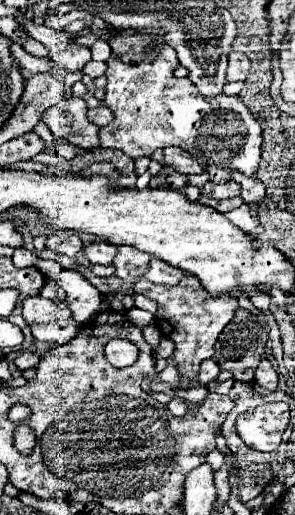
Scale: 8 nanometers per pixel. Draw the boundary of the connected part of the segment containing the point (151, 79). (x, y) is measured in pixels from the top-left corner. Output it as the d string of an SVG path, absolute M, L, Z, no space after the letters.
M141 30L141 32L113 32L111 40L111 58L107 60L107 86L103 104L113 112L113 120L99 130L101 148L117 148L129 154L131 158L151 156L155 148L179 146L191 156L203 162L203 168L211 176L211 182L231 180L231 170L241 170L243 174L255 174L261 158L261 126L241 102L239 96L215 96L205 98L197 92L197 86L187 78L175 78L173 70L179 66L177 52L167 46L159 30Z

